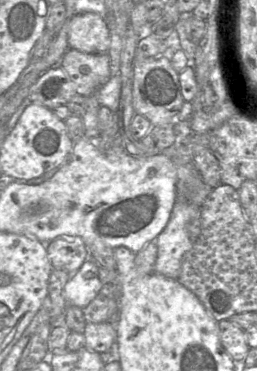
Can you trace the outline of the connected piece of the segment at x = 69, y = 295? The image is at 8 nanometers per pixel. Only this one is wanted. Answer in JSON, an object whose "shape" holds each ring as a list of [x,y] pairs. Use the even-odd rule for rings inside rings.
{"shape":[[[86,259],[74,274],[70,274],[63,290],[63,297],[67,305],[83,309],[97,296],[102,286],[98,266],[91,259]]]}

